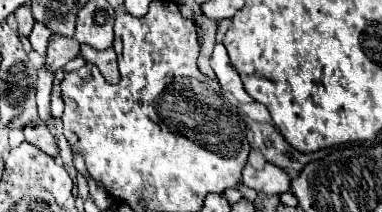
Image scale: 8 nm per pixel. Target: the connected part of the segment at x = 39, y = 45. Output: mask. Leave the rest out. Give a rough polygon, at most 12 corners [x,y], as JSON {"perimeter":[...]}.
{"perimeter":[[36,22],[28,40],[34,52],[46,56],[50,30]]}

